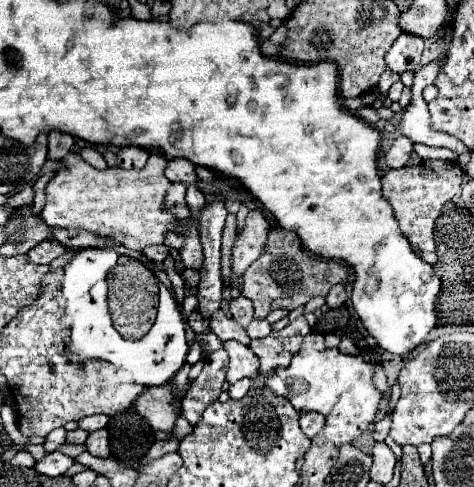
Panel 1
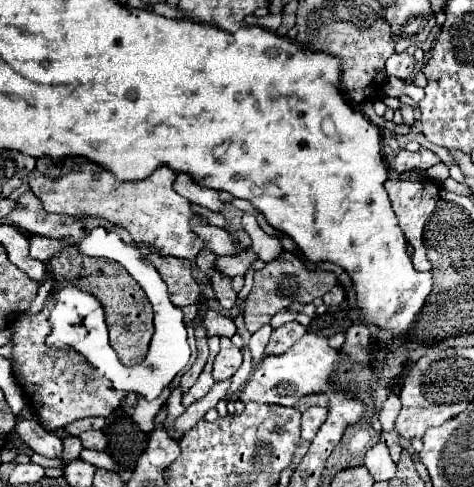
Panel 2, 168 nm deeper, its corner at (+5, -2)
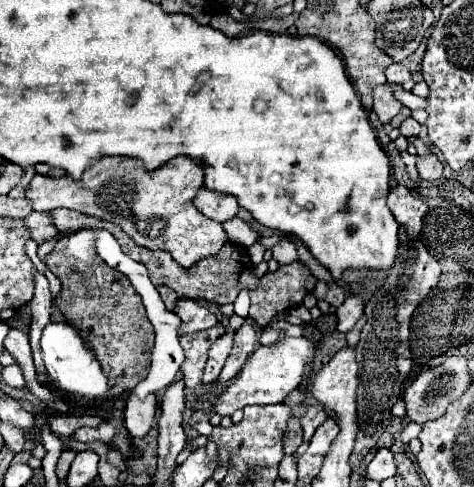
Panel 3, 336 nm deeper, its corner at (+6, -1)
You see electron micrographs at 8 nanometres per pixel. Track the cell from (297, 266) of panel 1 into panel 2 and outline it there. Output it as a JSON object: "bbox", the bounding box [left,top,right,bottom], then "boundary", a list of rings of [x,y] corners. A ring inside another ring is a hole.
{"bbox":[243,250,337,332],"boundary":[[[283,250],[275,260],[267,262],[265,268],[257,270],[255,276],[253,276],[253,288],[251,288],[249,296],[245,298],[245,308],[243,308],[247,330],[249,332],[257,332],[261,326],[269,324],[269,320],[279,310],[287,308],[293,302],[309,304],[317,296],[323,296],[325,292],[329,292],[335,284],[337,284],[337,276],[333,272],[323,270],[323,268],[309,270],[309,268],[305,268],[305,264],[297,256],[293,256],[291,252]],[[245,310],[247,310],[247,314],[245,314]]]}

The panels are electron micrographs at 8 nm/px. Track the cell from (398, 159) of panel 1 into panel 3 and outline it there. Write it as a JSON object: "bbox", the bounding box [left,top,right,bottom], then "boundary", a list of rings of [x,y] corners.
{"bbox":[416,155,442,181],"boundary":[[[418,155],[416,165],[418,165],[420,179],[424,179],[424,181],[440,181],[442,179],[442,163],[438,161],[436,155],[430,155],[430,157]]]}

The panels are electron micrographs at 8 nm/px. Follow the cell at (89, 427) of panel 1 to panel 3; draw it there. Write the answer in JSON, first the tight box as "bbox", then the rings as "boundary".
{"bbox":[48,415,102,437],"boundary":[[[56,415],[56,417],[52,417],[48,421],[50,431],[56,437],[70,437],[80,427],[94,427],[94,425],[100,425],[100,423],[102,423],[102,417],[94,417],[94,415],[82,415],[82,417],[76,417],[76,415]]]}

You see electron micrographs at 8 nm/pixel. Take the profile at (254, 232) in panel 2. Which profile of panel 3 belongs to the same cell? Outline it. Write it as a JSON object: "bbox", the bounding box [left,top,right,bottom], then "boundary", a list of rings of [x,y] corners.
{"bbox":[272,239,300,265],"boundary":[[[282,239],[280,243],[276,243],[272,247],[272,253],[274,253],[274,259],[280,263],[280,265],[290,265],[290,263],[296,263],[300,261],[298,259],[298,251],[296,251],[296,245],[288,239]]]}

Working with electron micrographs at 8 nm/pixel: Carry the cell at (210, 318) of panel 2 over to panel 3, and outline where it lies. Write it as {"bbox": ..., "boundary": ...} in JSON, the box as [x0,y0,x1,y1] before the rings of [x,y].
{"bbox":[174,297,218,333],"boundary":[[[180,297],[176,301],[174,313],[182,319],[182,325],[180,325],[180,331],[182,333],[194,333],[194,331],[210,329],[212,325],[218,323],[216,315],[210,309],[198,305],[196,301],[186,299],[186,297]]]}

